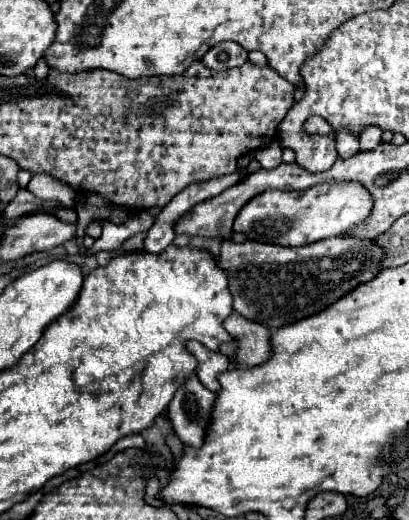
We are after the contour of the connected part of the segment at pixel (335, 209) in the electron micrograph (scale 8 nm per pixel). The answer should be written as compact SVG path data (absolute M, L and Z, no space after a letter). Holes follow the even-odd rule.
M324 182L302 192L266 190L244 206L236 216L234 232L244 232L248 240L260 240L280 246L306 246L316 240L344 236L372 214L374 200L368 188L360 182ZM296 196L300 204L296 204Z

